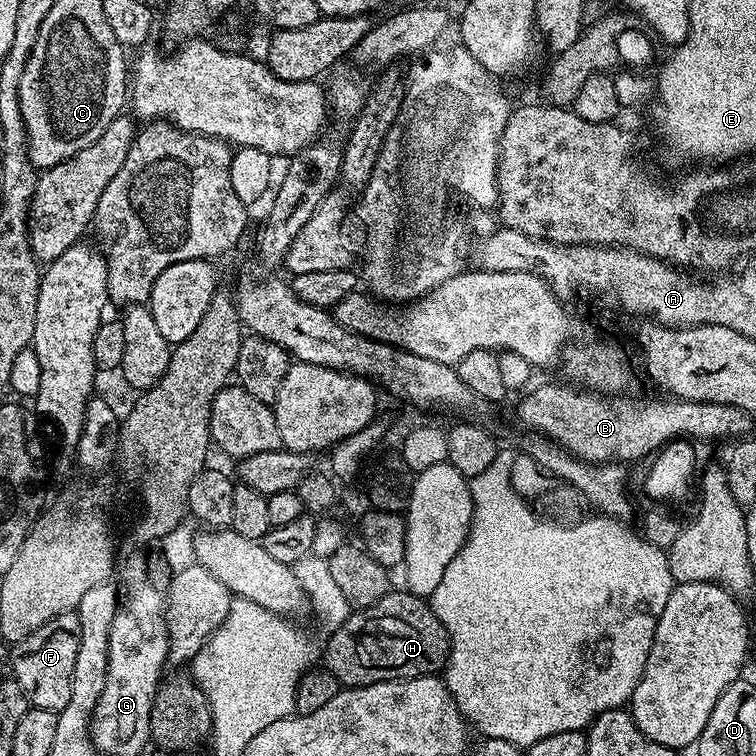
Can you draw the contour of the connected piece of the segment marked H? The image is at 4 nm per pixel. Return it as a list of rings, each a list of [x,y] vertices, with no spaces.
[[[390,590],[374,606],[353,611],[336,628],[331,629],[328,649],[322,652],[322,660],[328,671],[338,678],[344,688],[365,688],[371,684],[383,684],[386,680],[408,680],[412,676],[434,676],[444,671],[448,652],[452,648],[446,634],[446,626],[438,622],[431,603],[425,597],[415,596],[407,590]]]

